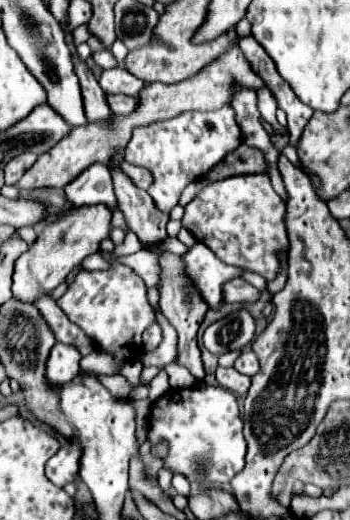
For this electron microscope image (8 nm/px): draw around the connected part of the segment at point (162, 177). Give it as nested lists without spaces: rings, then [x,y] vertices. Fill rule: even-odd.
[[[224,104],[214,112],[184,112],[172,120],[154,122],[136,128],[130,144],[124,150],[124,160],[142,166],[156,178],[156,190],[148,190],[154,204],[170,214],[178,204],[182,190],[202,174],[208,174],[226,154],[242,144],[242,132],[234,118],[234,108]]]

